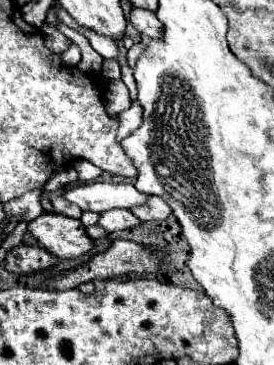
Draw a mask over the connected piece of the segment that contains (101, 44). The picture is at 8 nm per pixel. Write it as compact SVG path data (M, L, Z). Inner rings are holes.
M82 32L88 40L90 40L90 44L92 44L92 48L102 56L102 58L108 58L108 60L118 60L120 58L120 46L116 46L116 42L112 42L112 38L108 38L108 36L98 36L98 34L94 34L94 32Z

